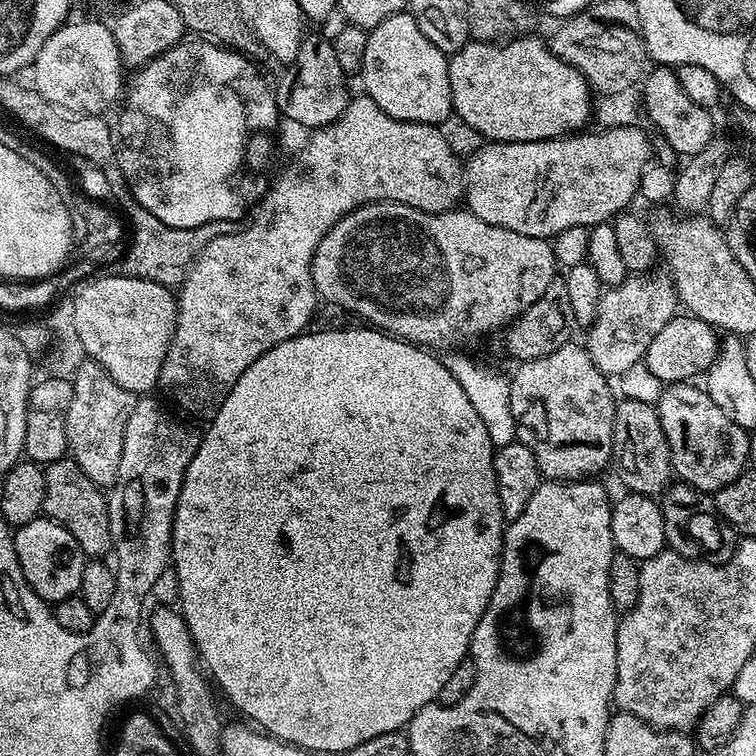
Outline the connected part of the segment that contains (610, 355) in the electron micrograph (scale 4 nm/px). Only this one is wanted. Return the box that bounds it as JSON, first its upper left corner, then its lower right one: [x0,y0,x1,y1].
[586,272,677,378]

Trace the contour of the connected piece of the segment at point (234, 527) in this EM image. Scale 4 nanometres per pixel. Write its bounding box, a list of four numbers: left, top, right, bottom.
[171,326,506,754]

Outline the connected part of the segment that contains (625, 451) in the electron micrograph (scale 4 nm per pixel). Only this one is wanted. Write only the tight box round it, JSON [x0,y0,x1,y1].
[612,399,673,498]

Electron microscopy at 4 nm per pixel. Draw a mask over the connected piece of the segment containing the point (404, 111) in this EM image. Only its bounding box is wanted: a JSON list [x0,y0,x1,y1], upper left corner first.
[358,10,453,126]

